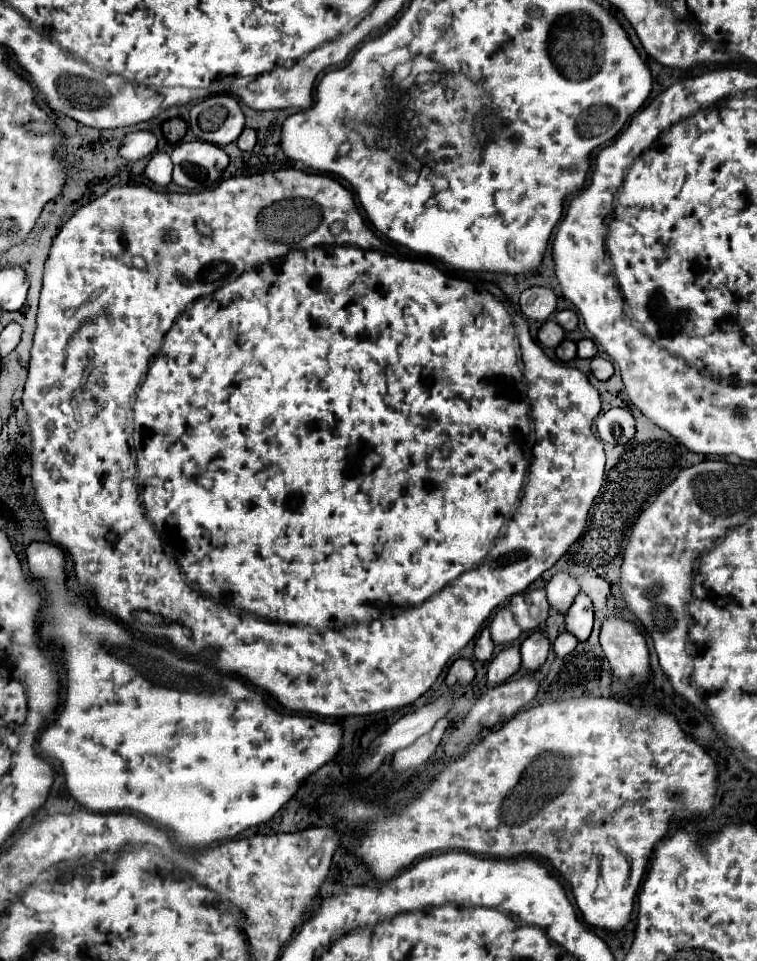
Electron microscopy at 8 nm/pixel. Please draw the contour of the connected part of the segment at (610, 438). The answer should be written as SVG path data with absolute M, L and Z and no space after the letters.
M609 409L597 419L597 433L609 445L627 445L635 435L635 419L627 409Z

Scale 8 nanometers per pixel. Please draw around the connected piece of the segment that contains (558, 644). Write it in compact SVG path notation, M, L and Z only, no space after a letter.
M561 633L561 635L557 637L557 641L553 643L553 651L555 651L557 657L569 655L575 647L577 647L577 639L575 639L571 633Z

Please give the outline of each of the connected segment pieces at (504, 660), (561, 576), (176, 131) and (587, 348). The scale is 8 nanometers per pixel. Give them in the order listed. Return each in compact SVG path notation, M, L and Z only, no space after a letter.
M507 647L503 649L491 663L487 671L487 681L489 685L505 683L517 669L521 667L521 653L517 647Z
M557 573L549 583L547 583L547 599L553 609L559 613L567 613L571 603L575 601L575 595L579 593L579 583L567 575L567 573Z
M179 117L169 119L169 121L163 123L163 135L165 135L167 141L171 141L171 143L181 141L183 135L185 135L185 131L187 131L187 125L185 125L185 121L179 119Z
M581 339L577 343L577 357L581 359L591 359L597 355L597 345L591 339Z

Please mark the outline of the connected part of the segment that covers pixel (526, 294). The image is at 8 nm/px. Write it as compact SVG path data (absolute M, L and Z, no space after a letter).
M529 287L521 293L521 311L525 317L533 321L547 321L547 317L555 311L557 297L547 287Z

